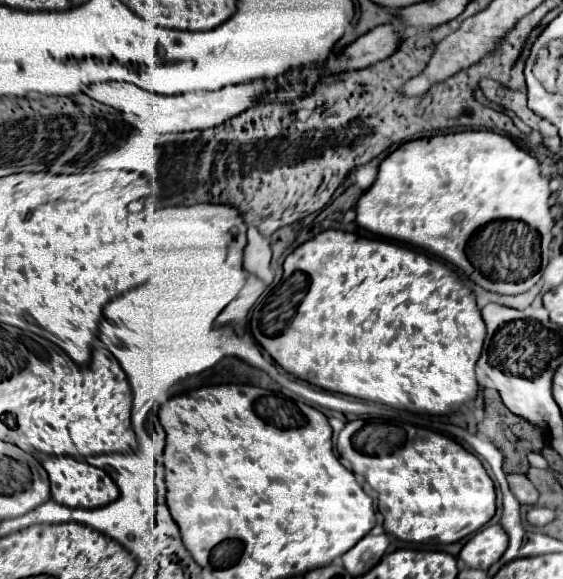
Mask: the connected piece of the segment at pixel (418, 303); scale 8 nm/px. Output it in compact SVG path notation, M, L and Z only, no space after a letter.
M325 230L317 234L315 238L307 240L305 244L297 246L285 260L283 264L283 280L277 284L267 298L257 304L251 312L251 334L255 340L271 354L271 358L289 374L319 386L323 390L335 392L335 394L345 394L377 404L385 404L391 408L399 410L409 410L409 412L425 412L425 414L445 414L449 408L459 406L467 400L471 400L477 394L477 380L473 374L473 366L479 360L483 338L485 338L485 324L481 318L481 312L475 304L475 294L461 282L461 278L441 260L423 254L419 250L411 250L401 244L393 244L387 240L377 240L377 238L365 238L357 236L353 232L343 232L343 230Z

